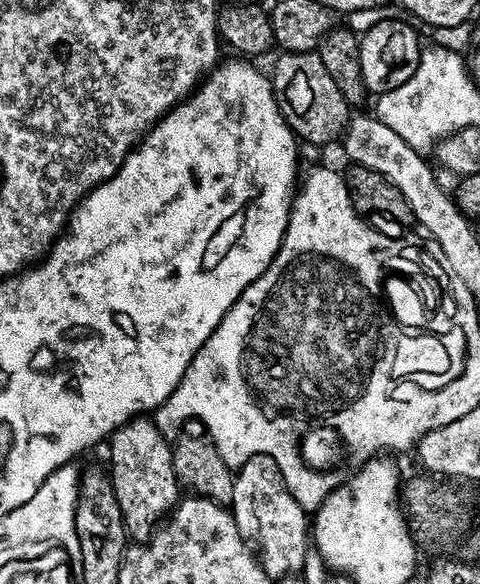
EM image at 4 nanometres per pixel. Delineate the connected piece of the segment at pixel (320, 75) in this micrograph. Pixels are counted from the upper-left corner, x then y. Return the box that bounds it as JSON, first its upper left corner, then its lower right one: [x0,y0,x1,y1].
[271,51,351,148]

